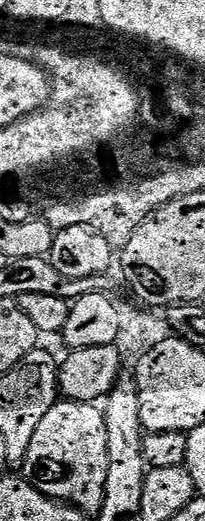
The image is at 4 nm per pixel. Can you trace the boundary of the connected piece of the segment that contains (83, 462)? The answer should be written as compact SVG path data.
M56 401L38 421L38 429L30 432L32 440L28 443L28 452L24 455L23 478L50 499L67 501L72 505L84 505L88 495L103 492L105 467L108 459L104 453L92 455L102 447L101 436L95 435L90 428L98 423L97 408L90 403Z

